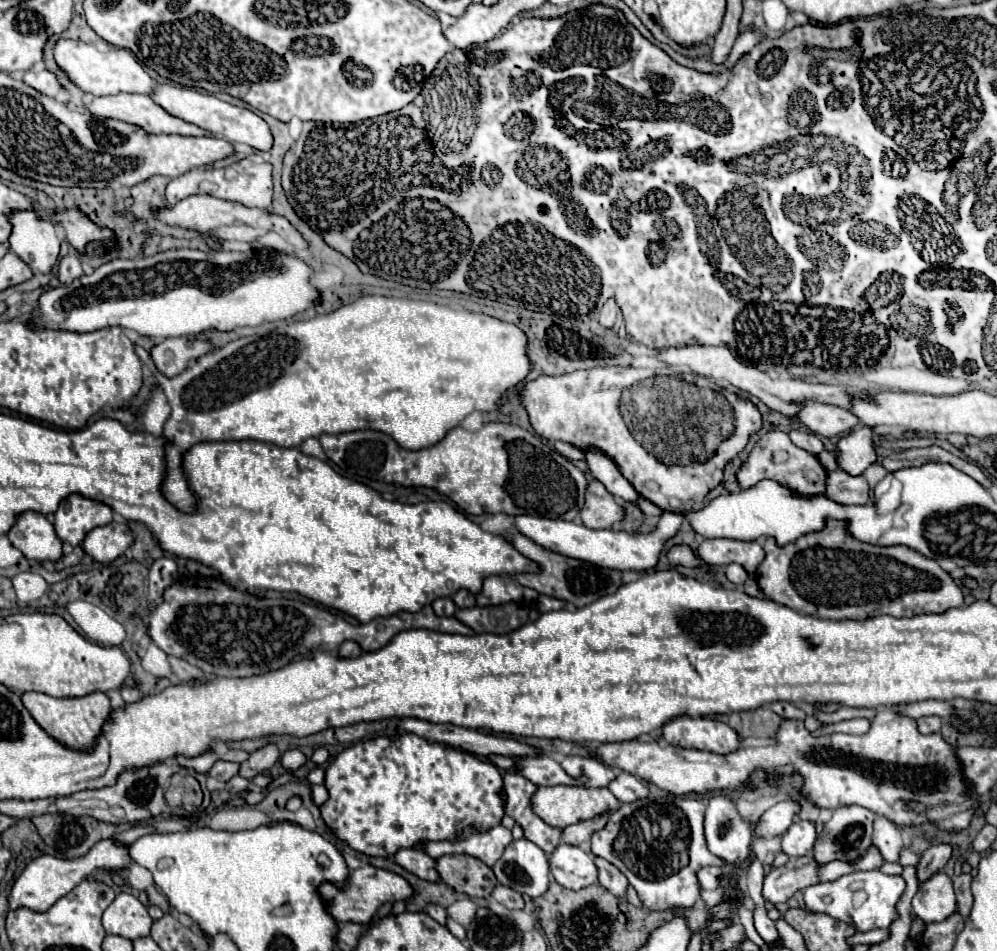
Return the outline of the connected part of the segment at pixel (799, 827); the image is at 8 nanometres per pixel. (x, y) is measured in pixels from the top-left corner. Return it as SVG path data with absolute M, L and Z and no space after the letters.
M794 819L788 831L782 835L782 851L788 857L802 857L808 855L816 841L816 829L814 823Z

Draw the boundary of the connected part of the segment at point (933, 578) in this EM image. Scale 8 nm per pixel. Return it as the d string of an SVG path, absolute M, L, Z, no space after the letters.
M828 521L824 531L804 535L788 543L786 547L778 547L770 537L760 539L758 543L766 551L764 561L756 569L756 581L760 585L760 591L780 605L814 617L914 617L920 613L942 613L952 607L962 607L964 603L962 589L936 561L926 559L924 555L908 547L862 545L846 531L846 523L842 521Z

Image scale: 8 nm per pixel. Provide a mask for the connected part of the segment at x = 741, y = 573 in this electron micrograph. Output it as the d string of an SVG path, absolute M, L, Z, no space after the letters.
M730 563L730 565L726 567L726 577L728 577L736 587L740 587L740 589L742 589L744 581L748 579L748 573L744 571L744 567L742 567L742 565L738 565L738 563Z

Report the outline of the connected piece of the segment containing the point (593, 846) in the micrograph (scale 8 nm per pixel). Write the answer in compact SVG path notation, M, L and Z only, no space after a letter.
M664 795L660 799L638 799L610 813L606 825L590 839L590 851L618 867L636 889L646 909L690 909L700 897L696 871L708 865L724 865L712 855L704 841L704 803L688 795Z

